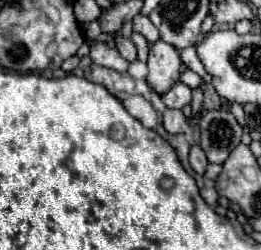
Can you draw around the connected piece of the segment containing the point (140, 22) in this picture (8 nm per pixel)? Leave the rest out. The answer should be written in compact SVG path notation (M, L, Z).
M135 16L133 18L133 28L135 28L135 32L139 32L141 36L145 36L145 40L149 42L149 44L155 44L157 40L159 40L159 32L157 32L157 28L151 24L151 20L147 18L147 16Z

